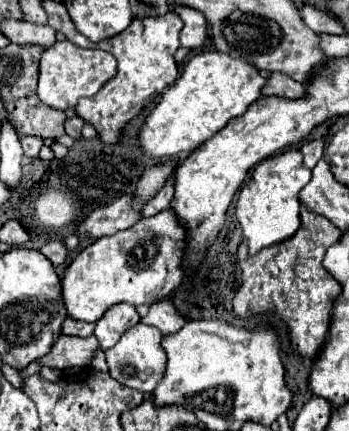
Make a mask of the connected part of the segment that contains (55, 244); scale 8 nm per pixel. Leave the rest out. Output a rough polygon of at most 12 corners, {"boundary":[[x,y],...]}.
{"boundary":[[49,241],[39,249],[53,265],[63,265],[67,249],[61,241]]}

